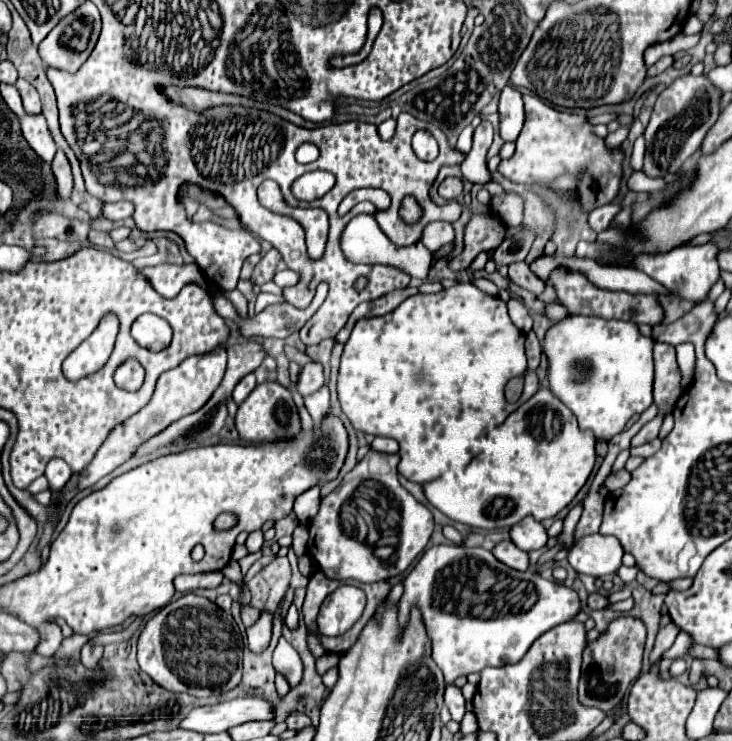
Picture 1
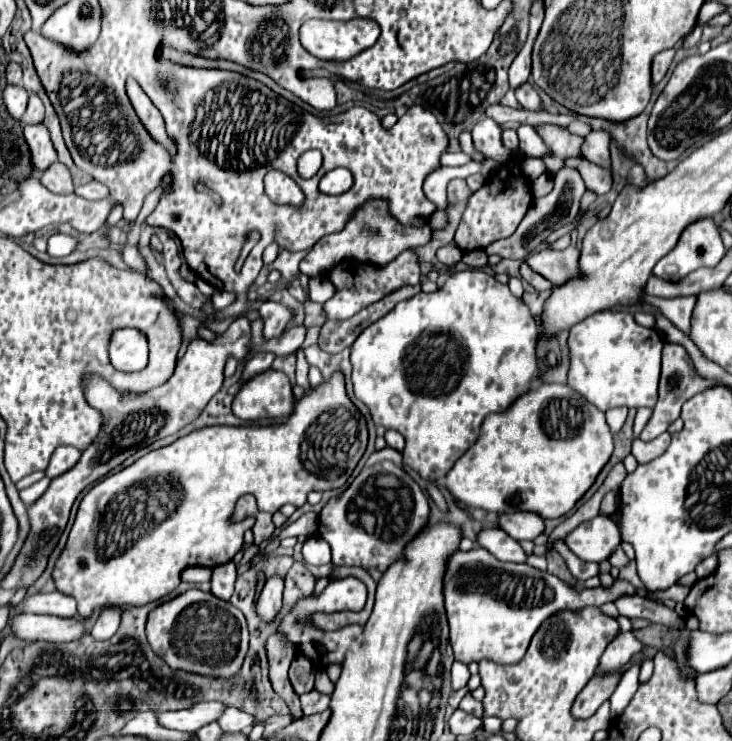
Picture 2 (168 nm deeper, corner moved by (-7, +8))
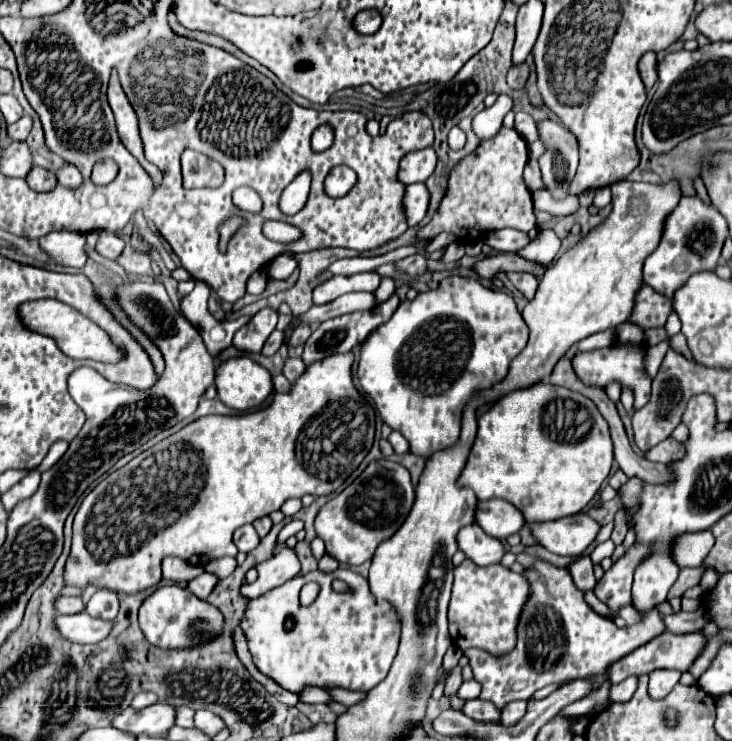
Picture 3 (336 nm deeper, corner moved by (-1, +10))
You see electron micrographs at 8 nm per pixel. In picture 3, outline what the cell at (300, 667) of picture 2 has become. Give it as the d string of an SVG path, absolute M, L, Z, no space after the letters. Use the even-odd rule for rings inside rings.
M307 688L301 696L299 696L299 700L303 700L303 702L309 702L309 704L313 704L313 702L321 702L321 704L329 704L333 698L325 692L325 690L321 690L321 688Z

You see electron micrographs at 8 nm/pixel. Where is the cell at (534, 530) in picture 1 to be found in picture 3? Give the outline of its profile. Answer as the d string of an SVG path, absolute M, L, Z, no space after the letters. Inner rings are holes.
M493 498L477 502L475 524L481 526L485 534L505 540L507 536L517 534L525 524L525 520L523 514L513 504L501 498Z

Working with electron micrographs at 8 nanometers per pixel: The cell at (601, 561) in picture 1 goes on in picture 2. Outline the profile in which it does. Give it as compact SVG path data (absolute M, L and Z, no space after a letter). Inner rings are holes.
M595 516L579 524L569 536L565 536L567 546L585 562L607 560L621 544L621 534L609 516Z

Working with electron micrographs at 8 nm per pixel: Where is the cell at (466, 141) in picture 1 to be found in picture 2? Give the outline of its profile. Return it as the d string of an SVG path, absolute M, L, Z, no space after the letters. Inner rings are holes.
M467 130L461 132L461 136L459 136L459 144L461 144L461 150L463 150L465 154L471 156L473 161L482 162L485 160L485 157L475 150L471 132L467 132Z

